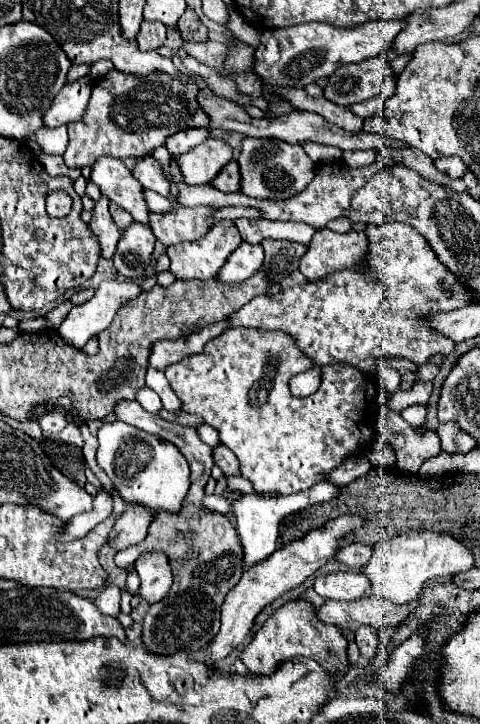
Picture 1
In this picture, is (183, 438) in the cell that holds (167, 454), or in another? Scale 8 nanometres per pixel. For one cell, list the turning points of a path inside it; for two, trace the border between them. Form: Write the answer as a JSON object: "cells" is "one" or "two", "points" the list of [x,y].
{"cells":"two","points":[[124,422],[173,443],[184,454],[190,466],[191,487],[183,507]]}

